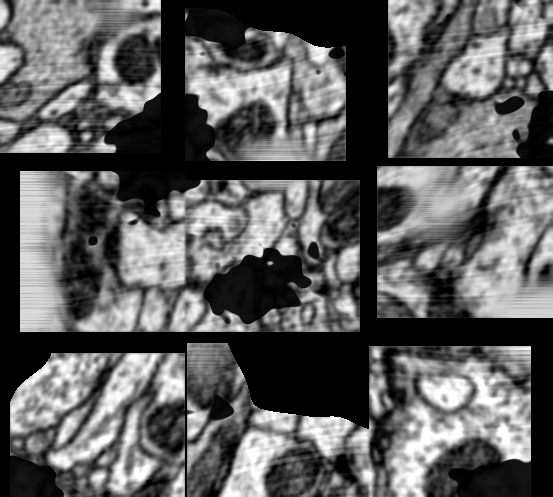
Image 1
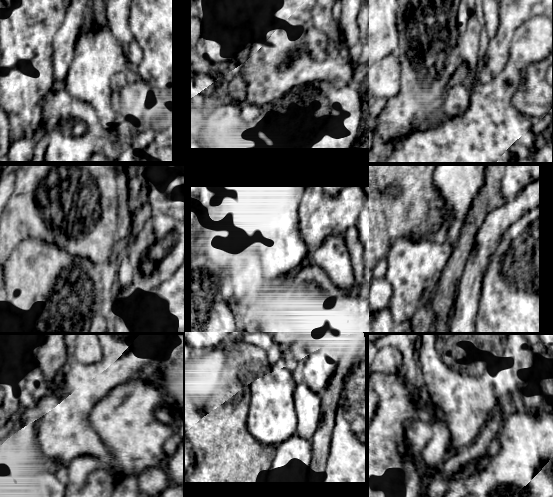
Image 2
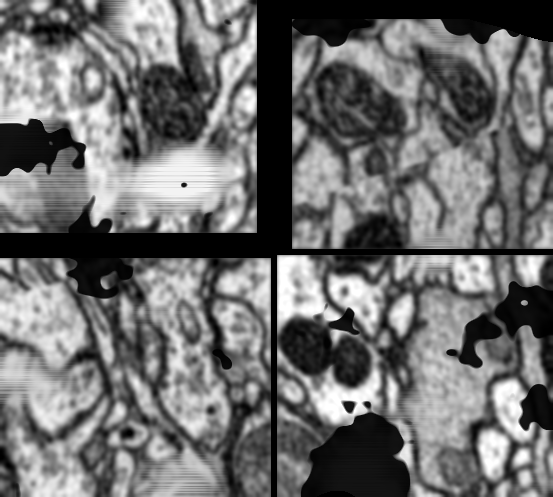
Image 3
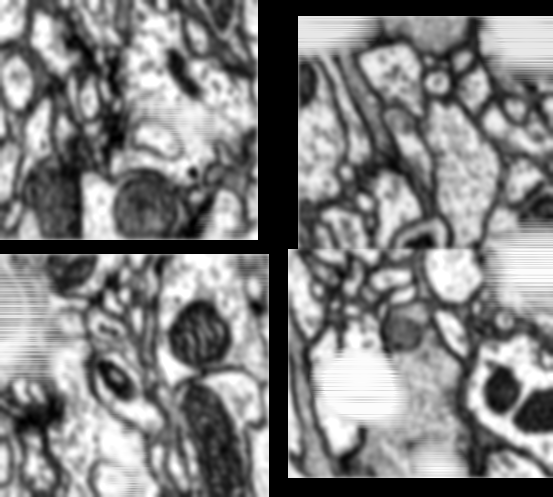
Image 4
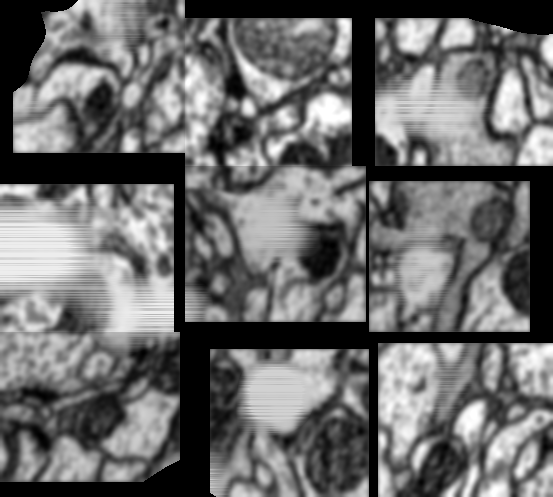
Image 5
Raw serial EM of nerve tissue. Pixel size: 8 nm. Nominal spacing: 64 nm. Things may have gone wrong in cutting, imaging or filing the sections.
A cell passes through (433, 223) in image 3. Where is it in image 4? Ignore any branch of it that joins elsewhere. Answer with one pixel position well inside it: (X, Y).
(535, 139)

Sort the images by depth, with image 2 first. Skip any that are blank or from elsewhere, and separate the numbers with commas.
2, 4, 1, 5, 3

